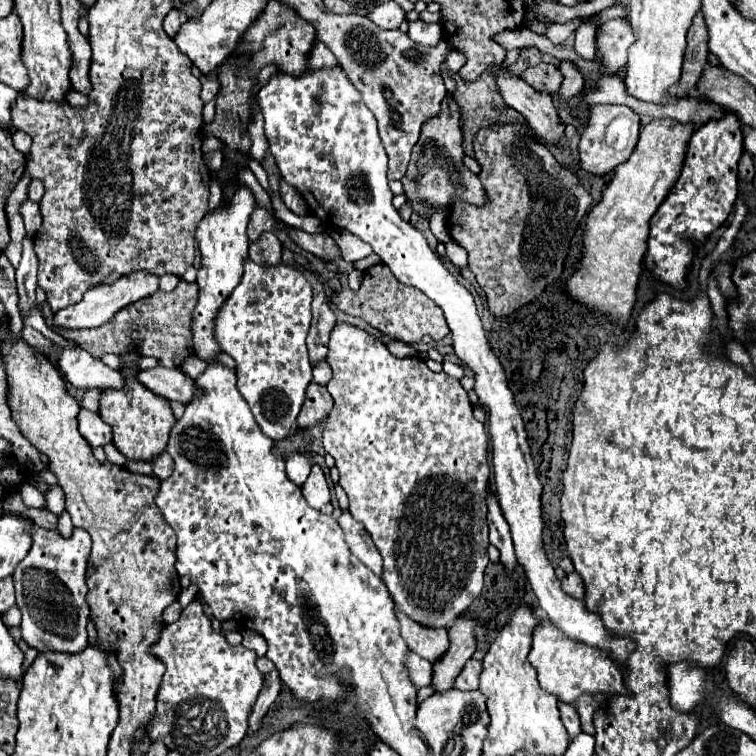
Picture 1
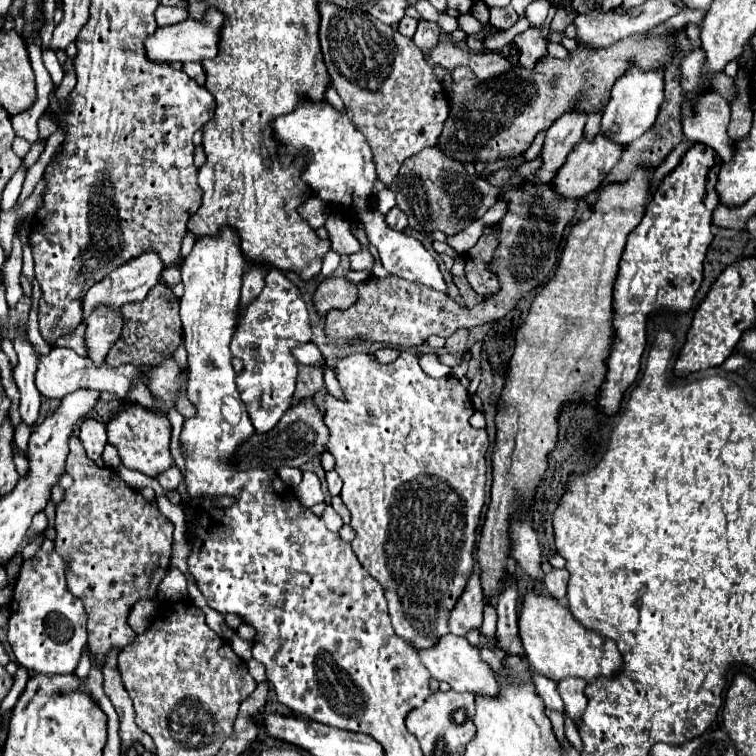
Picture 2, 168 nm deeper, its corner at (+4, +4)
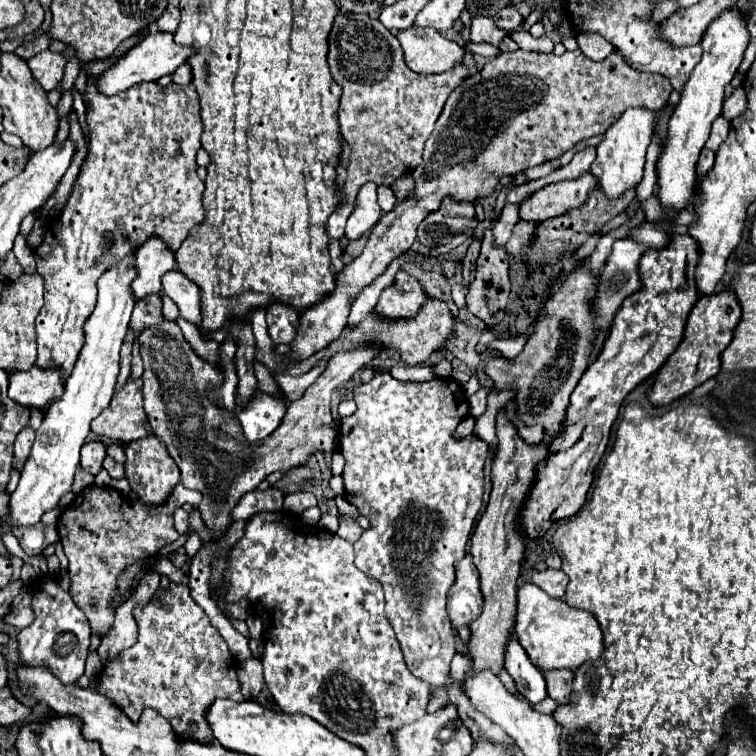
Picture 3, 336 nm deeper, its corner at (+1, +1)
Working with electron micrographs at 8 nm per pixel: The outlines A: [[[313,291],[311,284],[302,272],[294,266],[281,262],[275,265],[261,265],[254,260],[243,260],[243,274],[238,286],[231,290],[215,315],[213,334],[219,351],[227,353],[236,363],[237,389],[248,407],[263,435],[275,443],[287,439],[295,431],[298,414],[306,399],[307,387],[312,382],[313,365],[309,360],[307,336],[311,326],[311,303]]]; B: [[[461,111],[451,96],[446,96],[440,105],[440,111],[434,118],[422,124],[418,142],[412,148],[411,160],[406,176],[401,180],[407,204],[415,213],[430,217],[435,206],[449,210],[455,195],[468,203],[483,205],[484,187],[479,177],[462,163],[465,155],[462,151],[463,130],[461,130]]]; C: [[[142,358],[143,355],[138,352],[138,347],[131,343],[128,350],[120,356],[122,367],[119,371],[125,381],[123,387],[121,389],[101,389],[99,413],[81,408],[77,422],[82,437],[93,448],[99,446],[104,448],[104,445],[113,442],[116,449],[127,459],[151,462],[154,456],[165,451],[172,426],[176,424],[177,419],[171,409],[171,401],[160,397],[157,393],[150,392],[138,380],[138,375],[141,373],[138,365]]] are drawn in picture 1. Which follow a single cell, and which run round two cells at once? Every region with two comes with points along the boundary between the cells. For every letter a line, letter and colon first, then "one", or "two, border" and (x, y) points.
A: one
B: one
C: two, border (99, 413), (99, 416), (111, 428), (112, 441)

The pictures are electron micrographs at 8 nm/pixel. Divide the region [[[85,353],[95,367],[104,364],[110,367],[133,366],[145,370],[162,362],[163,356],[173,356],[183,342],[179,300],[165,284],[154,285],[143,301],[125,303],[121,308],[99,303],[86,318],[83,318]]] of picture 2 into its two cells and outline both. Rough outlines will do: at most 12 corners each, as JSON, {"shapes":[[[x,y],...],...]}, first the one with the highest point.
{"shapes":[[[165,284],[121,306],[110,367],[145,370],[183,342],[179,300]],[[121,308],[83,318],[85,357],[101,367],[122,332]]]}

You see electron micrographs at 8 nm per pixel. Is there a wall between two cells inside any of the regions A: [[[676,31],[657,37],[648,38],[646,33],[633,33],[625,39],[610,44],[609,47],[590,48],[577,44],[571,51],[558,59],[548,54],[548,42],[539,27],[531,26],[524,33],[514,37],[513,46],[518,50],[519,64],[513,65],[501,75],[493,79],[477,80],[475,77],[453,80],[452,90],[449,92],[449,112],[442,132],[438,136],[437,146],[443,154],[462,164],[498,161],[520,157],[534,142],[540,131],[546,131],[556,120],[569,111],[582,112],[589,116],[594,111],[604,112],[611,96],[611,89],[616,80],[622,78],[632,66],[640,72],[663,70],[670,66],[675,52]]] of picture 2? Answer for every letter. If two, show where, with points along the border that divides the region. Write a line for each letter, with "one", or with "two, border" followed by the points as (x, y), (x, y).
A: two, border (547, 54), (542, 56), (532, 67), (518, 64)

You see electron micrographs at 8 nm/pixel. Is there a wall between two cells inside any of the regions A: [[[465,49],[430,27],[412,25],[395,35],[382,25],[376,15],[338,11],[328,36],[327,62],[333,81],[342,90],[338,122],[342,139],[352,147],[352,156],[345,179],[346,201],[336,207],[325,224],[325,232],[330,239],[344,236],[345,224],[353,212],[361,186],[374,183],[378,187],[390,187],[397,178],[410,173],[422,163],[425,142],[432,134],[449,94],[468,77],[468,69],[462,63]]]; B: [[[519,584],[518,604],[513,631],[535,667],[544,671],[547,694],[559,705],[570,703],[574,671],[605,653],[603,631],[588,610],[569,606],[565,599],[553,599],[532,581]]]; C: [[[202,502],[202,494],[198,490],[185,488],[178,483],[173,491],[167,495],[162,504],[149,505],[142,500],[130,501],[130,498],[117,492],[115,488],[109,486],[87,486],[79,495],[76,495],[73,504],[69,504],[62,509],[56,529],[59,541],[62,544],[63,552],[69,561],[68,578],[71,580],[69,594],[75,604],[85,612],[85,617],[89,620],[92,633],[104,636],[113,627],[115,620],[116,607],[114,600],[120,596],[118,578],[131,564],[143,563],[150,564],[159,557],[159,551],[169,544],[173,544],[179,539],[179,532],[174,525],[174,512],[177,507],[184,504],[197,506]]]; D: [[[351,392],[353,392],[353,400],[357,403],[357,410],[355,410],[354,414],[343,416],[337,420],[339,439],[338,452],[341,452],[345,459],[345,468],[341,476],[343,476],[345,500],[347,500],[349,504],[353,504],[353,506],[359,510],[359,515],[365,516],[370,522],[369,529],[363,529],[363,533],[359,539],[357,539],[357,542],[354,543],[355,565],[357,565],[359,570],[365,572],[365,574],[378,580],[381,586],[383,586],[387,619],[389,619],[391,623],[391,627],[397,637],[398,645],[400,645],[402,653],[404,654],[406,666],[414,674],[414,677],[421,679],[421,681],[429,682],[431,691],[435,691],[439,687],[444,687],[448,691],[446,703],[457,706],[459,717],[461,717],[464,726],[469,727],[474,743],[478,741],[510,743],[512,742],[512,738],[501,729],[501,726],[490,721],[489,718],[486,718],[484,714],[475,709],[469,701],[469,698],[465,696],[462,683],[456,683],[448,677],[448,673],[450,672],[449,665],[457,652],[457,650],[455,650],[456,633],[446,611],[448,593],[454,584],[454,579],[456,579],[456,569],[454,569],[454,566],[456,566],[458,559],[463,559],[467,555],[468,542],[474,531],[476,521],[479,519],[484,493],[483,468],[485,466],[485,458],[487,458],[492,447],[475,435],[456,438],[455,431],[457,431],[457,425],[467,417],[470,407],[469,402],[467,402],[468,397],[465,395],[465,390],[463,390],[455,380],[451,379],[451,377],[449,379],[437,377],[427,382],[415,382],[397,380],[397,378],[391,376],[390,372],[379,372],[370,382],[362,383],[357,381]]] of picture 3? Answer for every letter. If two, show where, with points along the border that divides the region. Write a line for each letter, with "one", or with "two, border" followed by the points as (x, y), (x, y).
A: two, border (397, 35), (404, 62), (414, 71), (424, 74), (441, 73), (455, 64), (462, 63)
B: two, border (544, 671), (561, 668), (568, 668), (573, 671)
C: one
D: one

